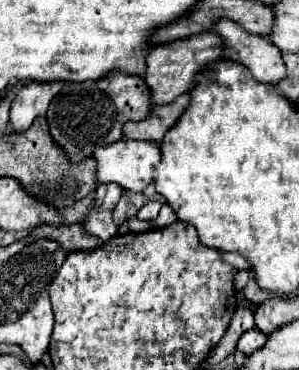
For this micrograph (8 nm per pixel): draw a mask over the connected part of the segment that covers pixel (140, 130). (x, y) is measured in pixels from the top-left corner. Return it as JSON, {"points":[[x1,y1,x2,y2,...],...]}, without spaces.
{"points":[[190,94,178,96,172,104,152,108,150,116,142,122,128,122,124,124,124,136,130,140,154,140,162,142,164,134,178,122,182,112,190,106]]}

